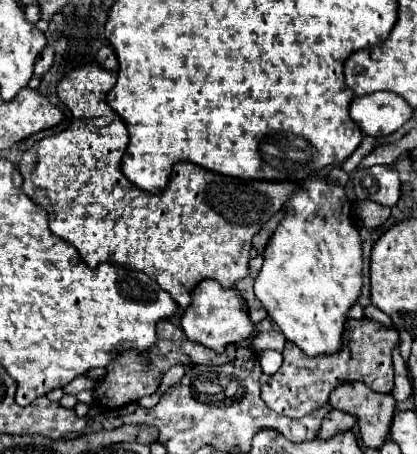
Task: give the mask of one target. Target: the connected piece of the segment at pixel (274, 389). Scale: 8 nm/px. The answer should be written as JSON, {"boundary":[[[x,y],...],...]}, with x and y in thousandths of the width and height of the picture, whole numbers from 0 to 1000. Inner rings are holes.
{"boundary":[[[844,705],[825,731],[820,771],[806,780],[739,789],[700,753],[686,753],[681,797],[671,815],[647,828],[643,846],[628,850],[628,881],[657,907],[691,921],[724,921],[787,885],[791,863],[825,841],[868,841],[902,863],[940,863],[945,850],[945,806],[940,806],[940,767],[959,753],[950,727],[916,718],[902,705]]]}

